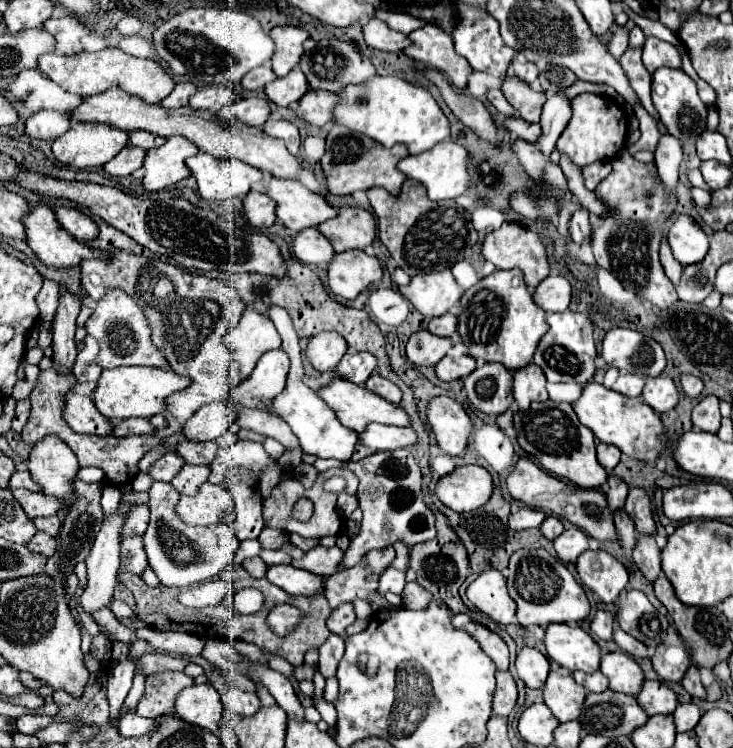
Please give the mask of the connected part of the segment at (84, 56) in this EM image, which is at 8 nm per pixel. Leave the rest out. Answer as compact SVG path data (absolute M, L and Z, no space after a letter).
M105 48L99 52L79 52L71 56L49 52L39 58L39 68L47 78L51 78L63 90L77 96L93 96L109 90L111 86L119 86L127 94L143 98L147 104L159 104L175 88L173 78L157 62L147 58L133 58L121 52L119 48Z

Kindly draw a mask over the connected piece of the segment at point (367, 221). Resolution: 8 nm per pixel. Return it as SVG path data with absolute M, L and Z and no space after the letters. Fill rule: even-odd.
M343 206L337 218L319 224L317 230L333 244L335 252L351 248L363 250L375 240L375 218L363 208Z

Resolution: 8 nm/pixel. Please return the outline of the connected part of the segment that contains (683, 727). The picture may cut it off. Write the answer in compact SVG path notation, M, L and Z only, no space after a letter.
M679 704L677 710L673 712L673 720L675 720L675 728L677 732L689 732L697 726L701 718L701 710L695 704Z

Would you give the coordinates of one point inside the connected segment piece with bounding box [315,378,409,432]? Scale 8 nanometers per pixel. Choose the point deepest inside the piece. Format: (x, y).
(355, 406)

